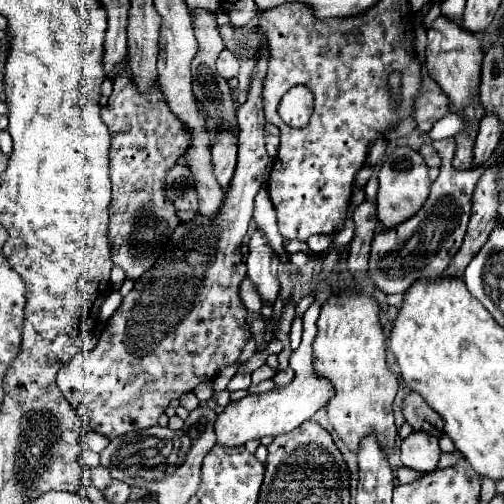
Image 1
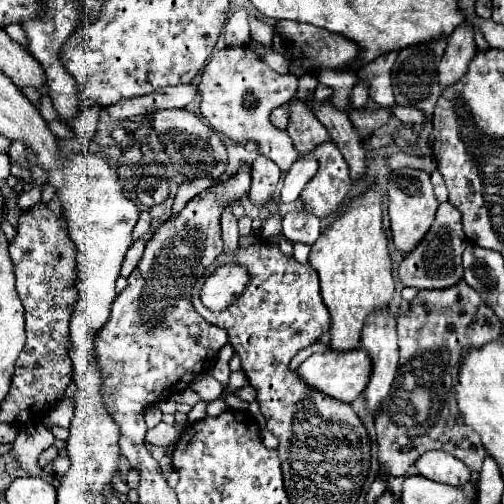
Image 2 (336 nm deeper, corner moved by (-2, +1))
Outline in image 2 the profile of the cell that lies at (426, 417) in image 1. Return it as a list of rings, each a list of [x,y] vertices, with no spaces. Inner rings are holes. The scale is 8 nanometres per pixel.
[[[461,280],[457,286],[449,290],[419,290],[415,300],[411,302],[411,308],[401,314],[399,318],[399,366],[395,380],[391,384],[391,392],[381,404],[379,414],[375,416],[375,428],[377,428],[377,444],[379,444],[379,474],[381,476],[409,476],[415,468],[415,462],[429,450],[443,450],[453,456],[457,456],[469,470],[481,472],[483,460],[485,460],[485,448],[479,438],[479,434],[465,426],[463,416],[457,406],[455,396],[455,384],[457,374],[461,368],[461,360],[467,354],[467,350],[479,350],[489,342],[495,342],[501,336],[501,320],[495,316],[493,308],[485,304],[481,294],[477,294],[465,280]],[[393,412],[407,414],[409,426],[399,426],[391,420]]]

